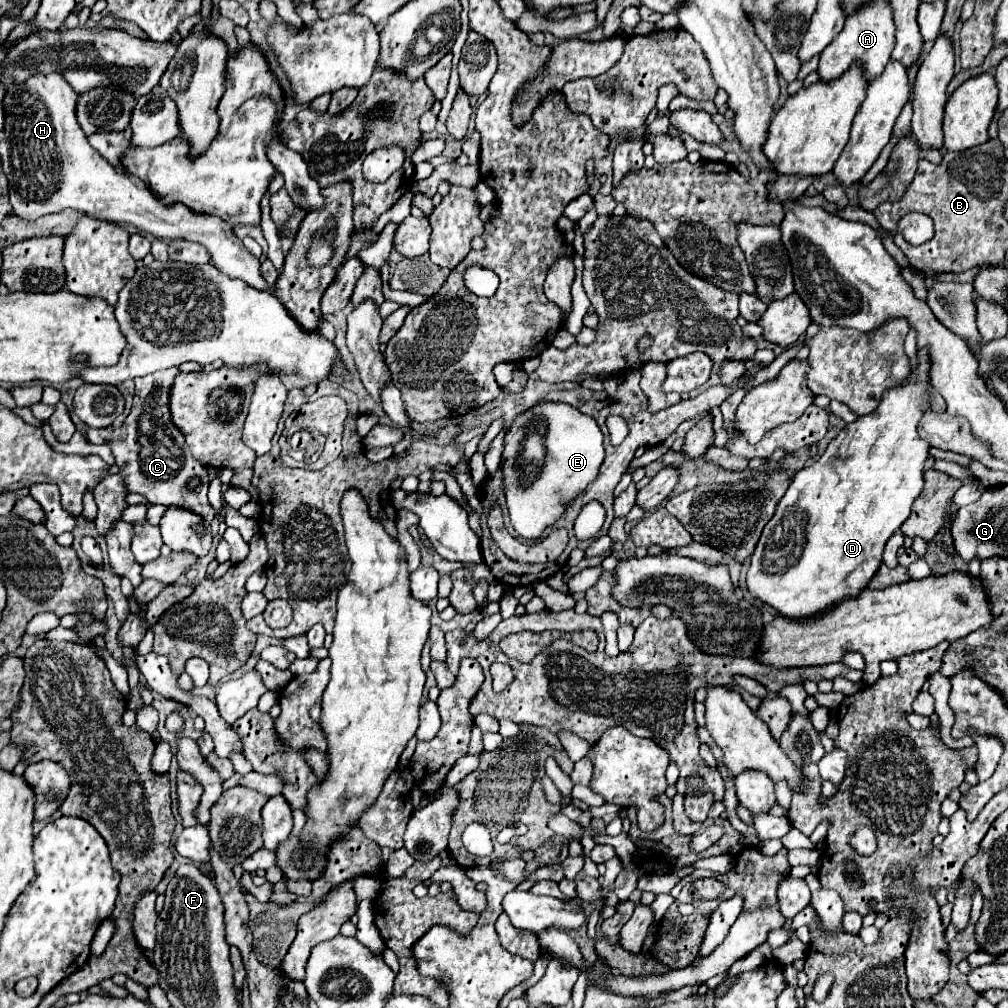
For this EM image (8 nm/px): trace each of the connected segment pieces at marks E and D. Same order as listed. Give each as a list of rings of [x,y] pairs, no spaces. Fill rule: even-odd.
[[[548,402],[548,404],[538,404],[532,410],[520,414],[514,424],[510,426],[506,434],[506,450],[502,456],[502,462],[506,464],[504,468],[504,488],[506,488],[506,502],[510,510],[510,520],[514,530],[522,538],[536,540],[544,532],[546,526],[552,526],[564,512],[564,506],[568,500],[574,500],[576,494],[582,492],[598,474],[598,468],[604,460],[604,446],[602,446],[602,432],[596,424],[594,418],[582,414],[580,410],[562,404],[562,402]],[[530,420],[542,420],[546,422],[546,432],[544,432],[544,464],[540,472],[536,474],[534,482],[530,486],[520,484],[522,478],[522,468],[516,466],[522,450],[524,450],[524,440],[526,440],[526,426]]]
[[[918,356],[918,360],[920,364],[912,372],[912,384],[886,392],[876,412],[848,424],[810,468],[796,472],[784,500],[780,500],[776,508],[776,516],[766,524],[752,554],[746,588],[752,598],[772,606],[780,616],[788,620],[808,620],[844,600],[860,596],[882,564],[884,544],[908,518],[912,502],[924,486],[922,474],[930,448],[916,432],[924,414],[922,402],[930,400],[926,392],[924,356]]]

